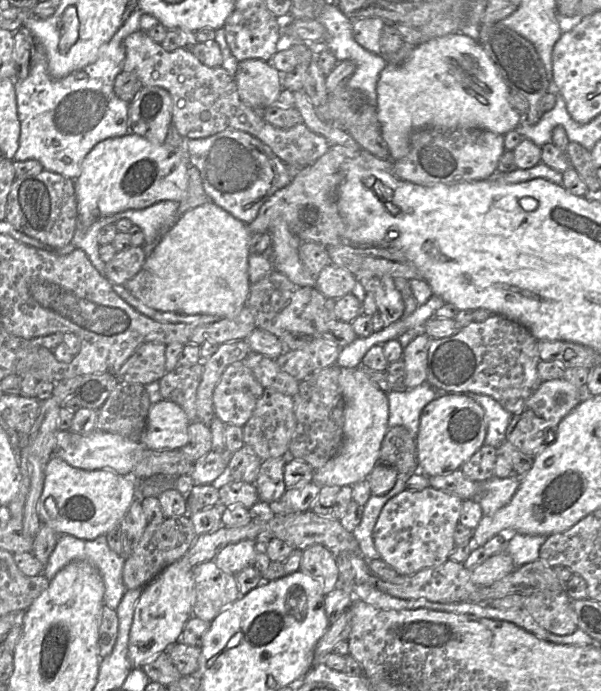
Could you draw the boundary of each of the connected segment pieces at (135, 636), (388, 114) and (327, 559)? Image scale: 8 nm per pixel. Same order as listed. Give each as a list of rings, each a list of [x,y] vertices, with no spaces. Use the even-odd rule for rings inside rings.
[[[176,561],[160,572],[142,590],[136,603],[129,633],[128,656],[132,668],[141,668],[161,652],[176,643],[187,620],[193,616],[195,583],[193,569]]]
[[[457,32],[422,42],[404,62],[388,63],[379,75],[377,113],[389,158],[393,161],[404,158],[409,152],[412,134],[421,129],[481,129],[499,135],[518,129],[523,116],[510,105],[509,92],[493,61],[472,37]]]
[[[313,545],[302,551],[300,571],[318,580],[325,596],[340,585],[336,557],[323,545]]]

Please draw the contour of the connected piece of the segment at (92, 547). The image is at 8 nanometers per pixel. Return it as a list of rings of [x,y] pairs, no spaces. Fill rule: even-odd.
[[[70,534],[59,535],[57,544],[50,554],[48,563],[42,573],[48,580],[51,580],[59,570],[73,561],[84,561],[97,569],[104,582],[104,604],[116,610],[126,591],[122,576],[125,559],[111,550],[106,535],[101,535],[93,540],[79,539]]]

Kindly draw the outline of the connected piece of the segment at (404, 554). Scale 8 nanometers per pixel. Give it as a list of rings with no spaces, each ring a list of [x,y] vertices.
[[[433,487],[405,489],[383,506],[373,530],[374,545],[380,558],[400,576],[445,563],[455,548],[454,532],[461,514],[459,497]]]

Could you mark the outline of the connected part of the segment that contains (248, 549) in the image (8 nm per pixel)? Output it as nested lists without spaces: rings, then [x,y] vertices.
[[[243,540],[223,548],[215,556],[214,562],[224,572],[236,575],[245,567],[254,564],[257,552],[256,541]]]

